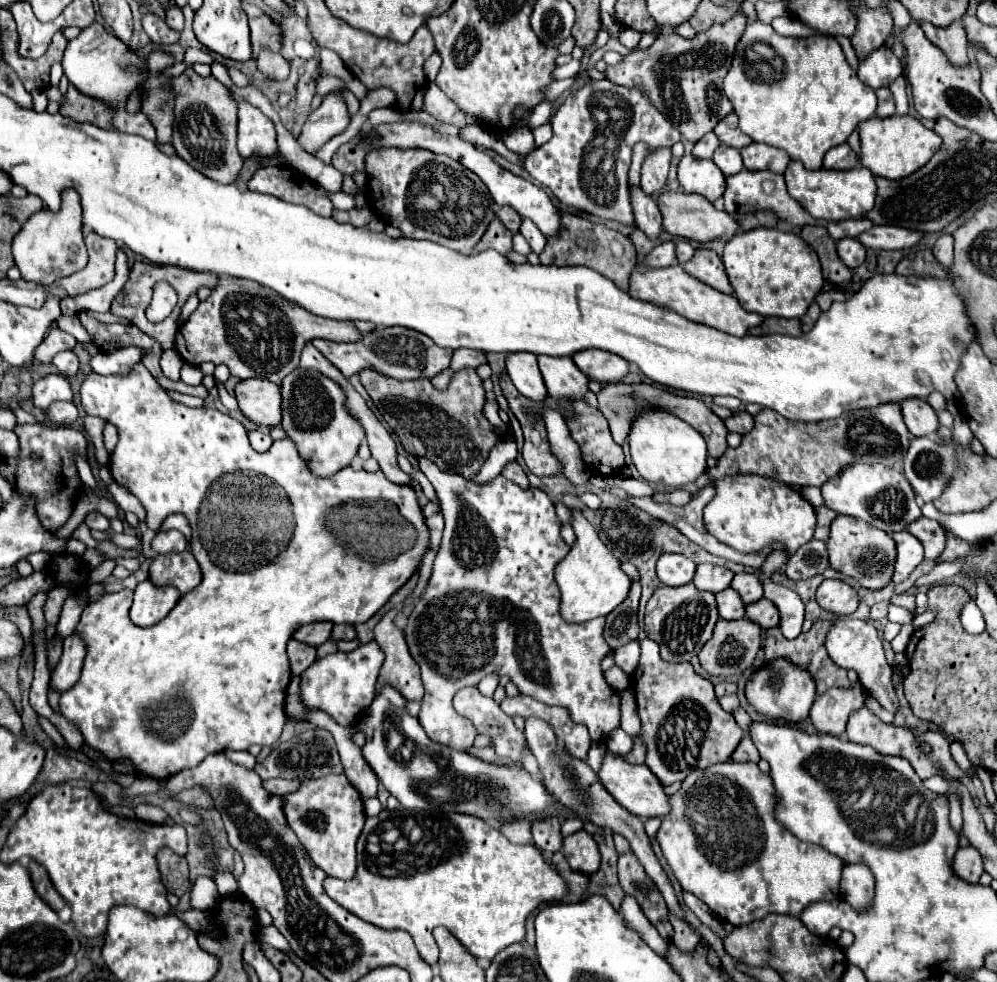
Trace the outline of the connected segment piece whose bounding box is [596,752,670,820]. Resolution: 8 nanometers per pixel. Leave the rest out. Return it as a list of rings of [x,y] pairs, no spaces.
[[[606,752],[602,758],[602,766],[600,766],[596,776],[598,776],[600,784],[612,794],[612,798],[620,806],[624,806],[628,812],[636,814],[642,820],[652,818],[652,816],[666,816],[670,812],[668,796],[664,794],[660,780],[656,780],[656,776],[644,764],[628,764],[624,758],[620,758],[612,752]]]

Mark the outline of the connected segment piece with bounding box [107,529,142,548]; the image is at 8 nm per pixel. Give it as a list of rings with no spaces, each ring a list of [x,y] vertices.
[[[109,529],[107,532],[110,535],[110,540],[120,547],[136,548],[142,544],[141,540],[137,536],[117,533],[111,529]]]

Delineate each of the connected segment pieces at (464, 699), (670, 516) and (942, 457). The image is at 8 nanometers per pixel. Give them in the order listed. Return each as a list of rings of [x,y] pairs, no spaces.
[[[476,686],[462,688],[456,698],[454,706],[458,714],[466,716],[478,730],[478,734],[486,734],[492,740],[492,748],[498,756],[510,758],[514,764],[522,762],[526,740],[522,730],[518,730],[508,714],[500,710],[494,698],[482,696]]]
[[[710,484],[710,486],[706,486],[706,488],[702,488],[702,490],[698,490],[694,496],[692,496],[692,500],[686,504],[686,506],[672,506],[672,504],[658,504],[658,502],[654,502],[652,500],[652,496],[642,496],[642,498],[626,498],[628,502],[632,502],[636,508],[640,508],[640,510],[644,510],[644,512],[648,512],[650,516],[654,516],[654,518],[658,518],[658,520],[664,520],[664,522],[668,522],[668,524],[672,524],[674,528],[678,528],[686,538],[690,538],[692,542],[696,542],[698,546],[702,546],[704,550],[708,550],[710,554],[716,554],[716,556],[722,556],[722,558],[726,558],[726,560],[732,560],[732,562],[738,562],[738,564],[744,564],[744,566],[748,566],[748,568],[754,568],[754,570],[760,570],[760,566],[762,566],[762,562],[766,560],[766,556],[775,549],[783,550],[785,549],[785,545],[782,543],[772,543],[768,548],[764,548],[764,550],[760,550],[760,552],[754,552],[754,554],[744,554],[744,552],[736,552],[734,548],[728,548],[728,546],[724,546],[722,542],[718,542],[708,530],[706,530],[706,526],[704,526],[704,522],[702,522],[702,510],[704,510],[704,506],[710,502],[714,498],[714,486]]]
[[[914,438],[910,442],[904,458],[904,476],[924,502],[938,498],[950,482],[956,470],[954,452],[950,444],[940,446],[932,438]]]

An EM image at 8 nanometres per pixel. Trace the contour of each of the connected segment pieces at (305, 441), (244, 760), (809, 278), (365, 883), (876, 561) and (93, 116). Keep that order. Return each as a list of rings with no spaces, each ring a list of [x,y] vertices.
[[[296,368],[282,382],[282,428],[308,460],[308,466],[318,476],[330,476],[348,466],[364,440],[362,424],[348,412],[344,390],[334,380],[316,370]]]
[[[226,750],[226,756],[232,760],[232,762],[236,762],[236,764],[240,764],[240,766],[248,766],[248,768],[254,768],[254,764],[256,764],[256,758],[250,754],[250,752],[236,752],[236,750]]]
[[[754,228],[734,234],[724,246],[722,262],[740,306],[762,316],[802,318],[824,286],[816,252],[800,236],[778,228]]]
[[[382,810],[374,818],[366,818],[358,844],[358,870],[356,882],[336,878],[324,880],[326,894],[354,916],[380,926],[384,930],[404,930],[414,938],[414,944],[424,962],[438,960],[438,946],[432,930],[436,926],[448,928],[466,950],[476,958],[492,960],[496,952],[514,942],[524,940],[524,924],[528,914],[544,902],[562,900],[568,892],[566,882],[556,870],[544,862],[536,846],[512,844],[500,830],[486,824],[478,816],[430,810]]]
[[[838,516],[832,522],[832,532],[826,544],[828,544],[830,566],[850,578],[856,578],[860,586],[878,590],[890,582],[894,570],[894,558],[896,558],[896,544],[886,532],[872,528],[870,524],[858,518]]]
[[[72,84],[68,86],[68,92],[60,104],[60,112],[66,116],[74,116],[78,122],[90,122],[90,124],[98,124],[100,128],[112,128],[110,108],[94,98],[84,96]]]

